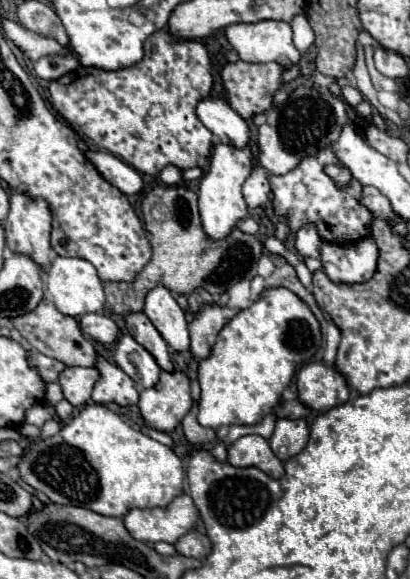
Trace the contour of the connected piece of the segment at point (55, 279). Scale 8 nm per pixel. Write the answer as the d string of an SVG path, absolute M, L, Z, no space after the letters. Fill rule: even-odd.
M57 256L51 266L47 268L47 276L45 276L45 284L47 290L53 298L53 304L59 308L59 312L79 318L83 314L89 312L99 312L103 310L105 304L105 292L101 286L101 280L97 276L97 270L91 262L83 260L83 258L69 258L69 256Z

